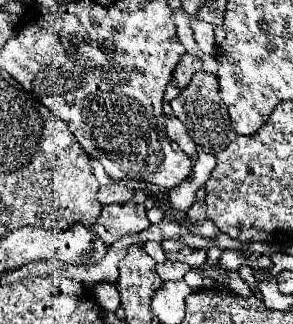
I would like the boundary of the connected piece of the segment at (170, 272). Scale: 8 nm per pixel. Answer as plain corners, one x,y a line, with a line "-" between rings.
166,260
166,262
162,262
162,264
156,266
156,272
158,272
158,276
160,276
164,282
166,282
166,280
182,280
184,274
192,269
192,266
188,266
188,264
170,262
170,260

